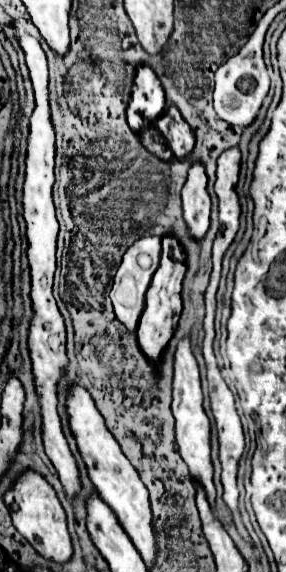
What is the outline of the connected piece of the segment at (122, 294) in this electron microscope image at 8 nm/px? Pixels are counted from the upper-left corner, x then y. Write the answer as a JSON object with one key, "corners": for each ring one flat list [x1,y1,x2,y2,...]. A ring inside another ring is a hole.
{"corners":[[146,236,146,238,140,238,138,242,134,242,124,258,122,258,122,264,114,276,114,284,112,284,112,290,110,290,110,298,112,298,112,304,114,304,114,312,118,316,118,320,128,328,128,332,136,332,138,328,138,322,140,322,140,316,142,316,142,310,144,310,144,300,146,300,146,290,152,282,152,276,156,272,160,264,160,238,156,236],[138,254,148,254,152,258,152,266,150,268,140,268,138,266]]}

